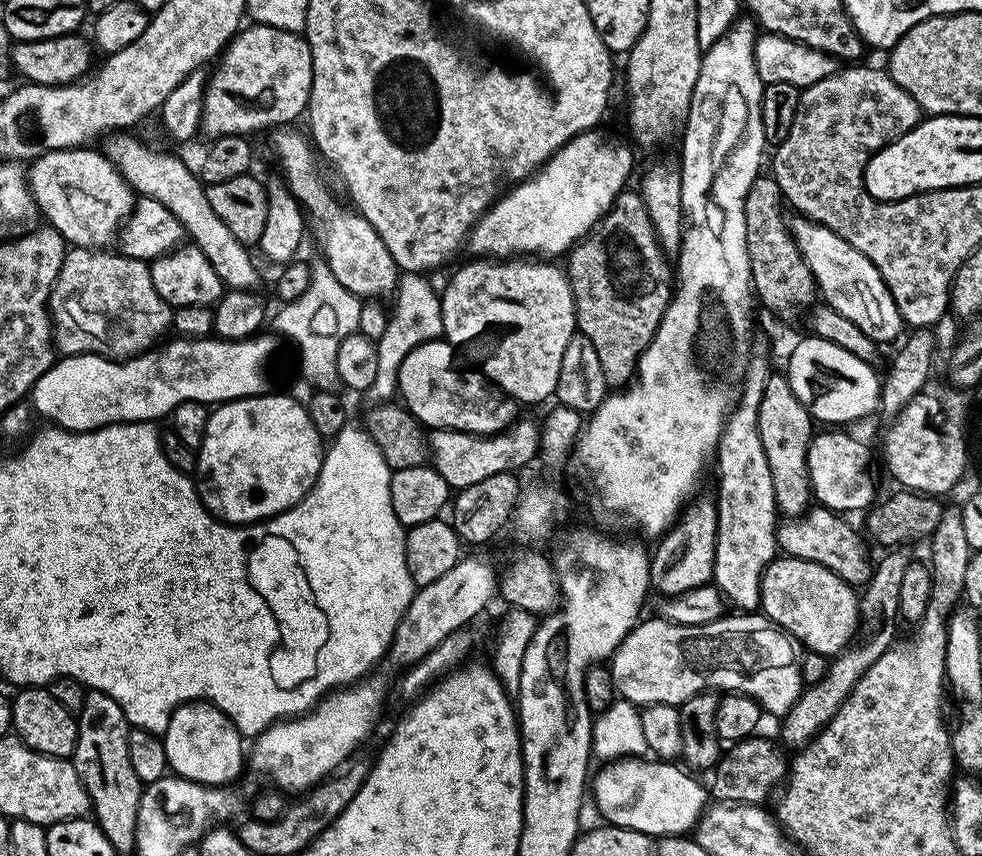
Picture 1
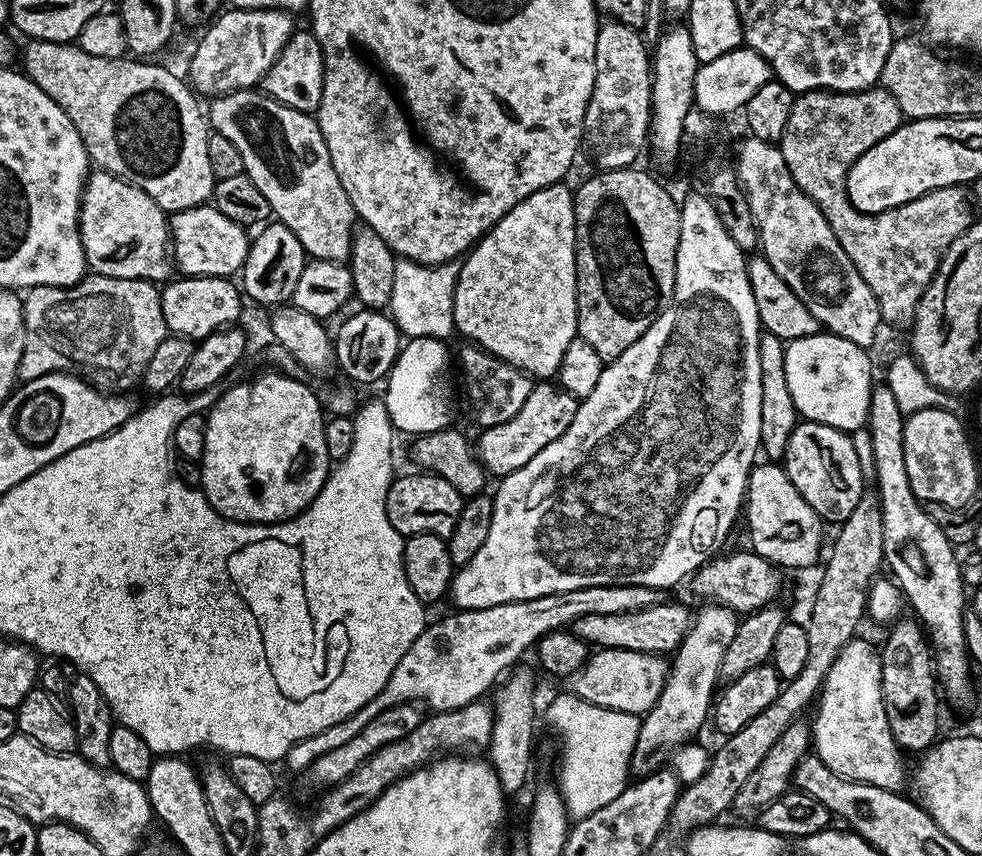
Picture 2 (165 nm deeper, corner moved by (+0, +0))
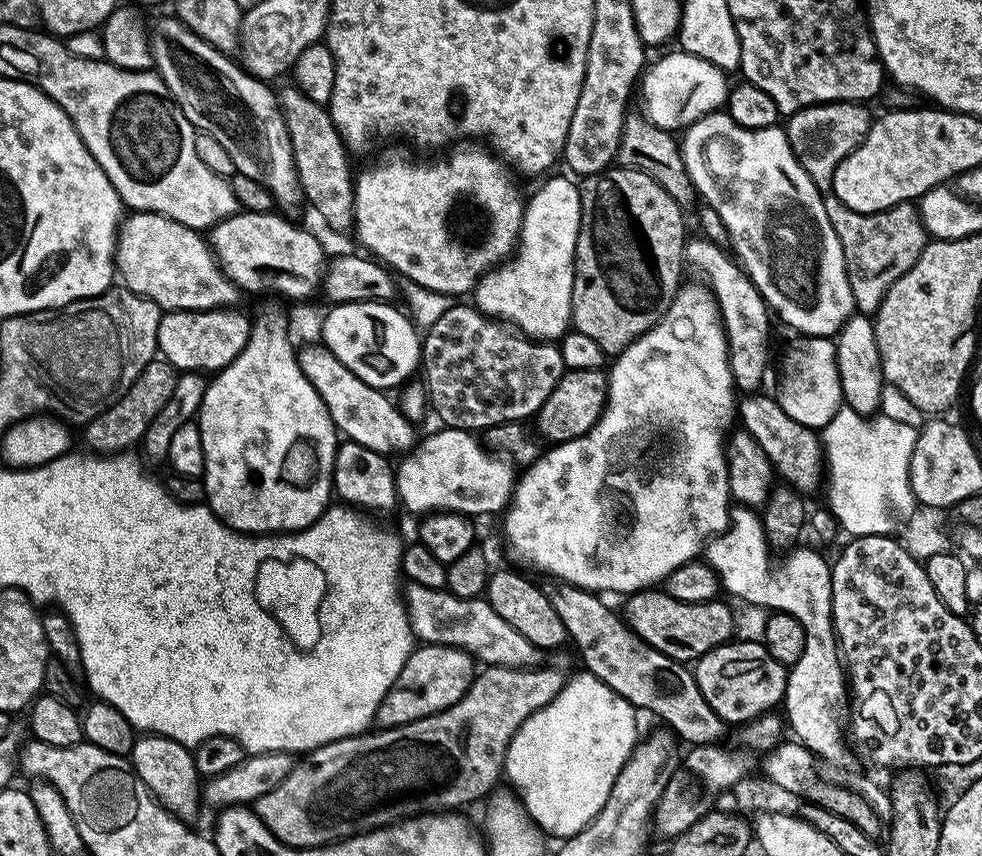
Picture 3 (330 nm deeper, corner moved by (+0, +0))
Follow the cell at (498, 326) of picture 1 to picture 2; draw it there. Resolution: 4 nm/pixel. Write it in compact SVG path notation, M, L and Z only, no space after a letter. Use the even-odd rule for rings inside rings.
M564 182L546 186L536 193L530 194L522 202L518 202L486 235L463 257L461 273L458 274L457 286L453 296L453 322L455 331L464 335L465 341L485 348L490 354L502 358L506 363L513 364L522 372L527 372L533 378L552 378L560 371L562 354L566 354L566 346L577 339L576 331L576 215L571 187L567 188Z

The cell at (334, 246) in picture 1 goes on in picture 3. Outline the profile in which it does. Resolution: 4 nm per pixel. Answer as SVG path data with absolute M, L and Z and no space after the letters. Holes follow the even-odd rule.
M175 15L160 16L153 24L151 21L150 39L155 71L192 127L214 134L230 158L234 158L236 171L254 178L254 182L262 182L277 205L301 203L294 150L277 93L271 92L265 81L245 71L236 60L232 61L231 55L198 38Z

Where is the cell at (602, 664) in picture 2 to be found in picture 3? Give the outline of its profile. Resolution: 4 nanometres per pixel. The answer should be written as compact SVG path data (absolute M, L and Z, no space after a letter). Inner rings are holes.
M411 582L405 583L402 588L404 607L408 609L408 621L412 627L413 637L417 641L426 644L441 644L451 648L460 648L475 658L481 665L493 668L535 668L541 663L541 649L536 648L510 622L498 618L498 610L488 604L484 598L458 598L453 592L444 588L431 588L430 586L418 586Z

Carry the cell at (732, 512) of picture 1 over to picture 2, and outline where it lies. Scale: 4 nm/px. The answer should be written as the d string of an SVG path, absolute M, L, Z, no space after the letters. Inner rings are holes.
M708 602L703 607L697 616L695 613L684 641L671 657L668 680L658 702L654 702L652 709L645 712L640 721L630 769L633 777L649 776L655 772L673 751L698 737L700 727L707 720L709 723L714 693L718 688L719 666L726 648L734 642L738 616L725 604Z

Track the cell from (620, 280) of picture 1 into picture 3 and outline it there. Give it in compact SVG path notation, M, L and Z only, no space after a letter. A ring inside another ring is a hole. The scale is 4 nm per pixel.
M612 166L607 171L583 177L579 189L580 229L576 243L571 327L594 338L605 354L619 354L643 332L663 320L682 287L680 271L686 268L682 206L639 168Z

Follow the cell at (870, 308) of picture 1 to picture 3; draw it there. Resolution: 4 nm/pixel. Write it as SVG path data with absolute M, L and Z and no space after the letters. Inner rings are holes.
M721 110L706 114L702 118L698 118L693 124L689 124L687 128L683 129L679 145L684 165L690 174L693 189L699 195L700 192L704 195L702 200L705 205L718 212L722 225L725 226L725 230L728 232L728 244L734 253L735 259L743 268L744 273L752 279L754 286L762 294L762 298L768 304L769 309L775 315L777 312L794 331L800 332L796 334L801 337L835 337L836 333L840 331L840 327L848 321L849 316L853 315L856 306L854 294L850 290L850 278L846 274L842 242L838 242L838 234L834 234L834 226L830 226L830 218L826 214L826 206L824 205L824 196L814 186L810 174L806 174L806 170L802 170L802 166L788 141L787 131L780 126L763 128L762 130L746 130L742 126L738 126L738 122L734 122L734 118L730 118L727 111Z

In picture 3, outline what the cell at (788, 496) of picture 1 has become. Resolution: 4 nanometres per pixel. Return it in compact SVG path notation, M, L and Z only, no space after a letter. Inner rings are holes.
M705 238L689 239L684 245L684 262L697 272L699 279L712 289L712 297L720 307L720 319L728 339L728 361L732 367L732 383L744 394L761 391L764 371L768 368L768 316L770 309L754 282L739 263L723 247Z

